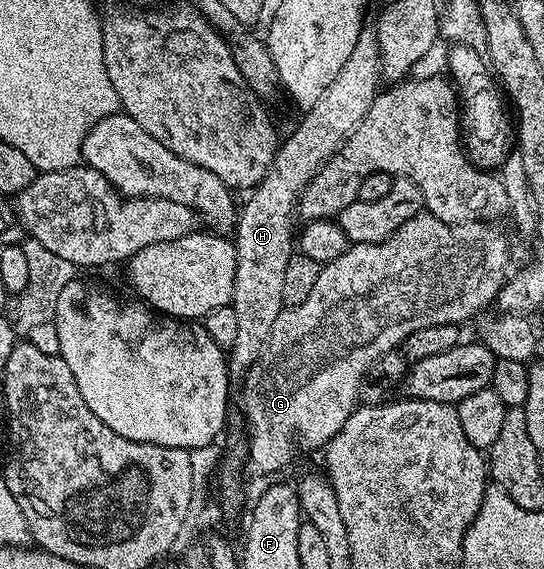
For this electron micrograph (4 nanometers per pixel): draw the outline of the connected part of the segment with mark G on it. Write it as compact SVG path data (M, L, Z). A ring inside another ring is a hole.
M422 210L413 216L399 230L395 230L383 242L371 242L370 244L350 243L349 249L335 262L327 262L321 266L319 279L315 282L315 287L311 290L311 295L305 301L292 306L282 308L279 318L275 318L275 326L271 326L269 341L266 342L264 350L261 352L261 359L258 363L249 367L241 388L241 412L245 415L245 424L249 427L247 431L247 464L257 472L277 472L280 468L285 468L289 464L289 459L296 454L297 448L317 448L324 449L335 434L347 422L347 418L353 413L353 409L358 407L361 396L361 384L365 380L365 375L369 369L377 363L383 354L400 349L401 344L415 330L423 330L427 326L443 326L444 324L464 325L464 320L469 320L480 308L492 305L497 299L499 290L505 285L507 271L509 268L509 244L505 241L505 236L497 228L492 228L489 222L470 222L468 224L448 224L439 222L439 218L430 216L428 212Z

